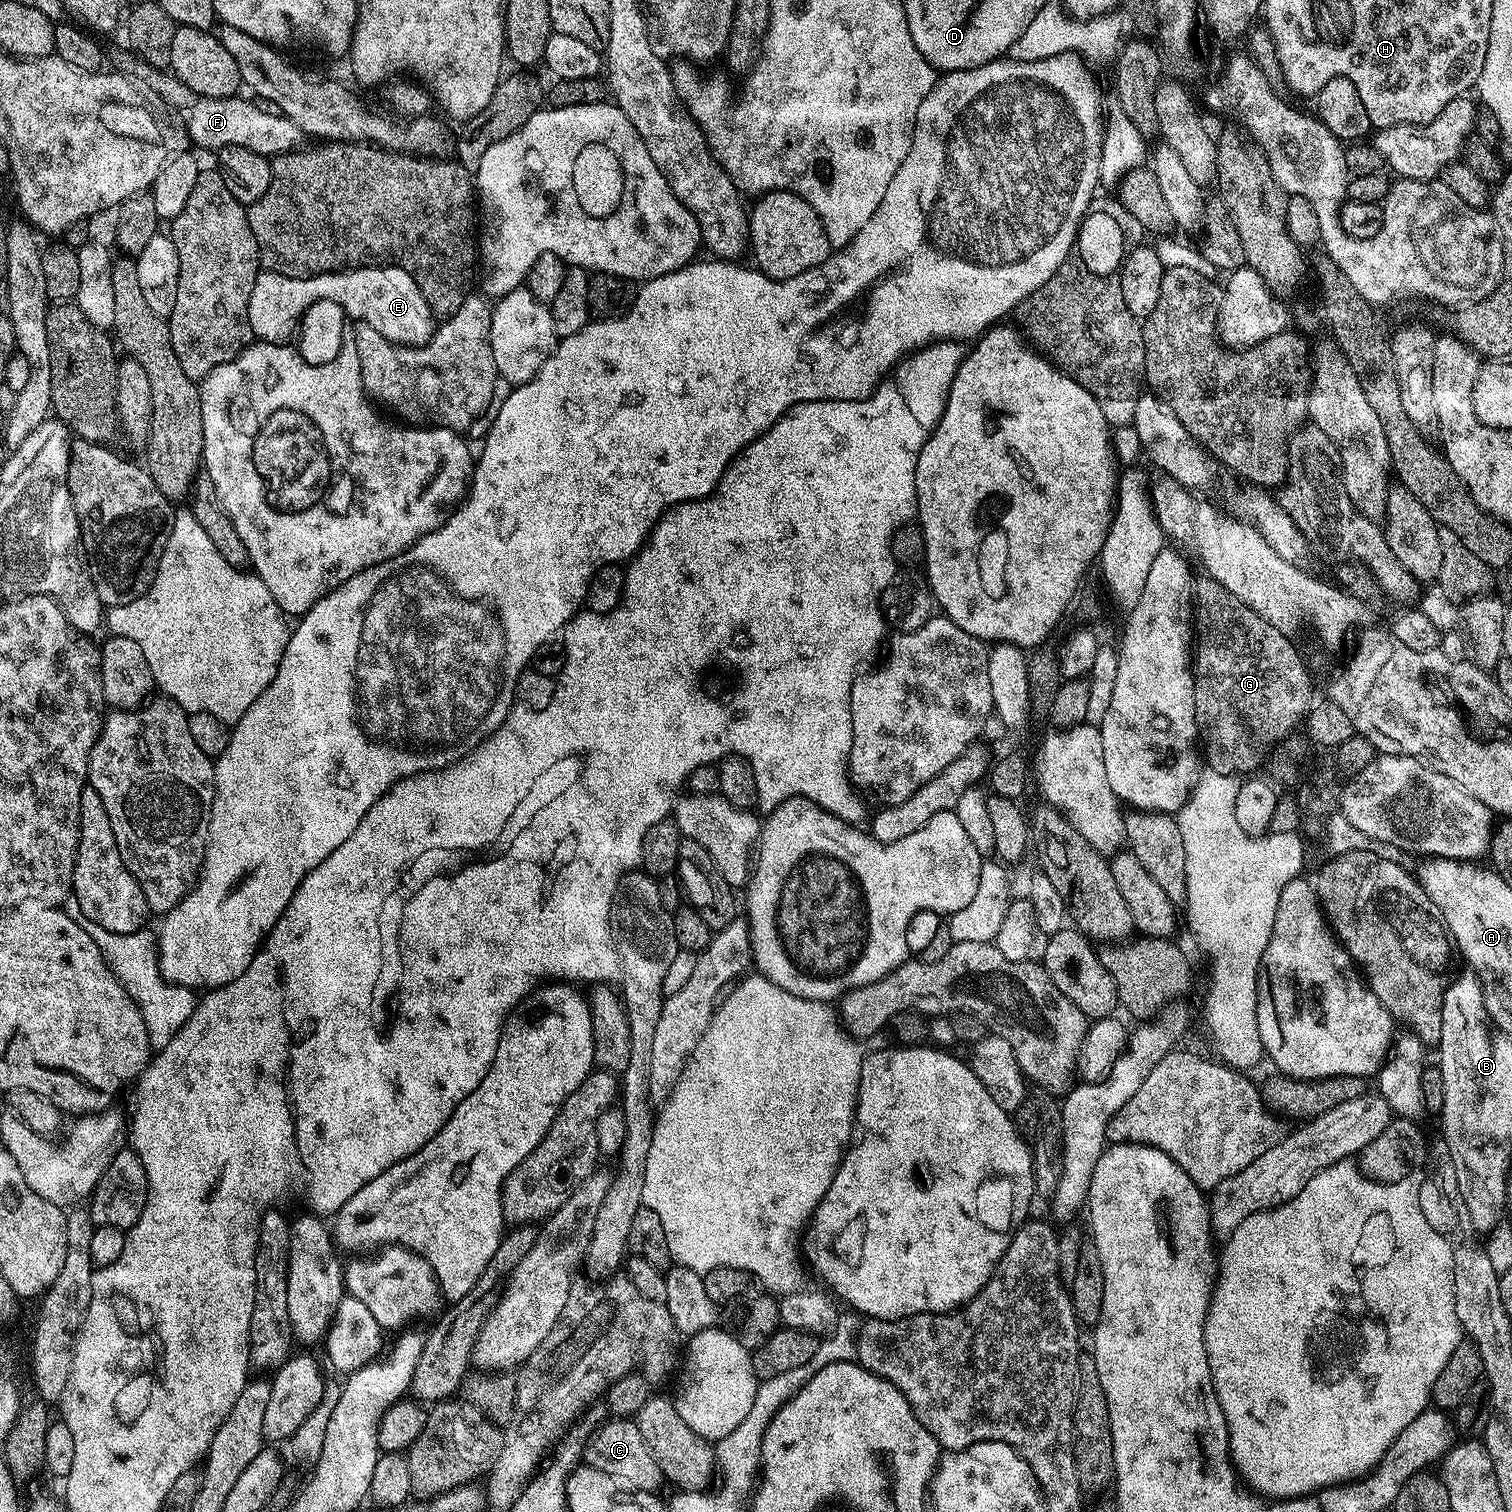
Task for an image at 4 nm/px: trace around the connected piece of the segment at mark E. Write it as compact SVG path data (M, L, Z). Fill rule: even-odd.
M391 266L325 272L323 276L311 278L293 278L277 272L260 271L254 282L254 290L250 290L250 302L248 303L248 321L252 327L253 337L265 344L285 343L289 339L287 336L291 332L292 336L297 331L303 313L320 299L329 299L330 302L336 302L345 315L353 321L364 320L370 326L374 326L374 330L378 330L378 334L382 334L382 338L386 338L391 344L419 346L427 344L432 339L434 317L426 298L422 298L422 290L418 290L411 272Z

